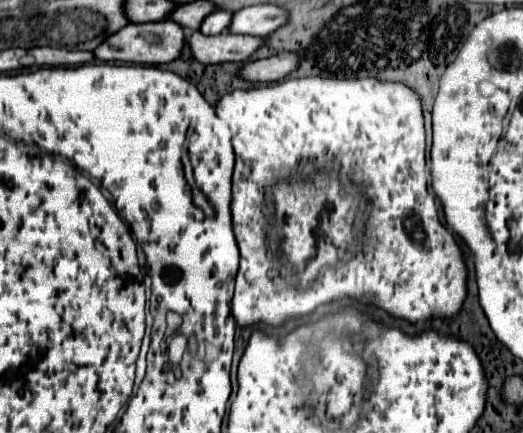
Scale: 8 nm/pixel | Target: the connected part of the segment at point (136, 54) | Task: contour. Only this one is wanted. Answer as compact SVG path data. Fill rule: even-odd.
M164 19L164 21L158 21L158 23L140 23L140 25L128 23L126 27L122 27L122 31L116 31L114 35L110 35L110 39L100 43L94 51L94 57L102 59L102 61L126 61L126 63L142 63L142 65L160 65L160 63L168 63L168 61L172 61L180 55L182 41L184 41L184 31L174 21ZM144 33L152 33L160 41L150 43L142 37Z

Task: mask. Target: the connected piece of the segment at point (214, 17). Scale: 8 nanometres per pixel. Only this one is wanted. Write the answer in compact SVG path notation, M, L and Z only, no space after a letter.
M222 9L210 13L210 15L202 21L200 33L202 33L202 35L218 35L218 33L226 31L228 25L230 25L230 17L232 17L232 13L230 13L230 11L222 11Z

